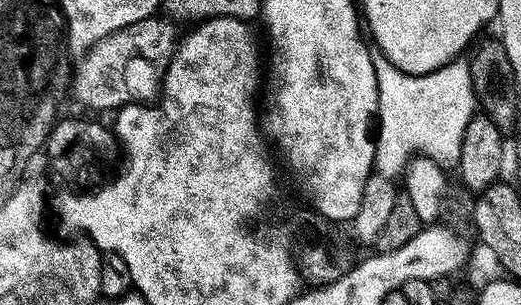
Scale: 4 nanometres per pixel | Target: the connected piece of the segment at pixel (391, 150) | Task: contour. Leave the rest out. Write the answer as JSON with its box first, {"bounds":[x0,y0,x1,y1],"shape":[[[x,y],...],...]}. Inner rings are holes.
{"bounds":[372,50,478,180],"shape":[[[378,50],[372,51],[372,60],[378,77],[378,105],[376,106],[378,126],[374,131],[375,170],[395,180],[397,177],[403,176],[404,169],[408,166],[408,160],[417,155],[424,155],[441,165],[459,164],[462,133],[466,133],[466,125],[478,111],[475,91],[471,87],[467,58],[451,59],[445,67],[440,67],[437,71],[431,71],[425,75],[411,75],[398,69]]]}

